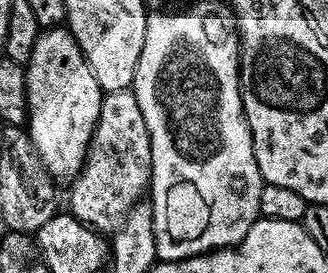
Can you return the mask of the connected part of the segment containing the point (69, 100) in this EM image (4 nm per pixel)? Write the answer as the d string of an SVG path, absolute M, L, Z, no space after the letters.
M68 27L46 28L31 50L25 70L25 111L29 140L41 164L57 182L72 182L81 172L99 118L102 91Z

